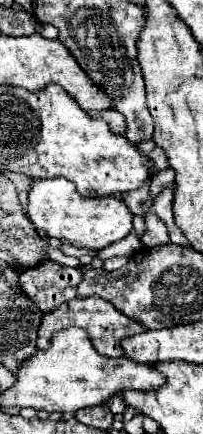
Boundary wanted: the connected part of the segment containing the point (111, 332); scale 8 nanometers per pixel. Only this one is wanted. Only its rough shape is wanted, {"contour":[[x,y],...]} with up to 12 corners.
{"contour":[[99,295],[75,297],[45,313],[37,349],[67,327],[87,331],[93,347],[121,357],[121,339],[143,333]]}

